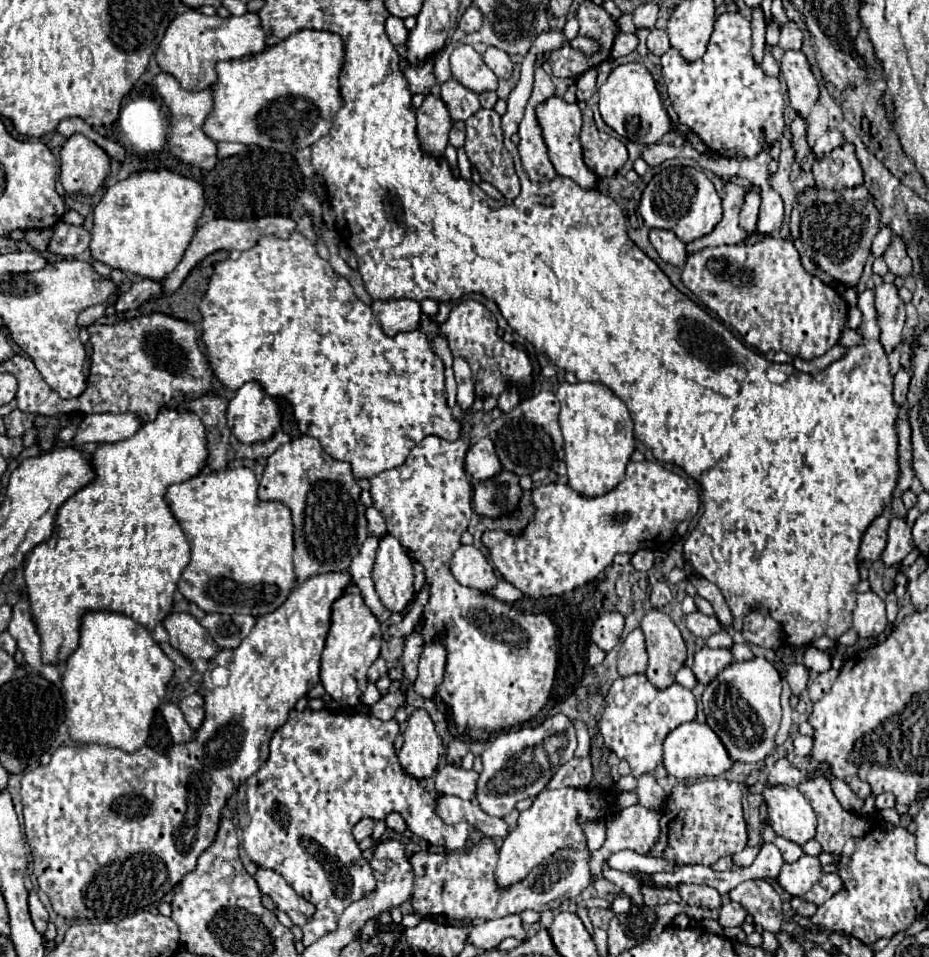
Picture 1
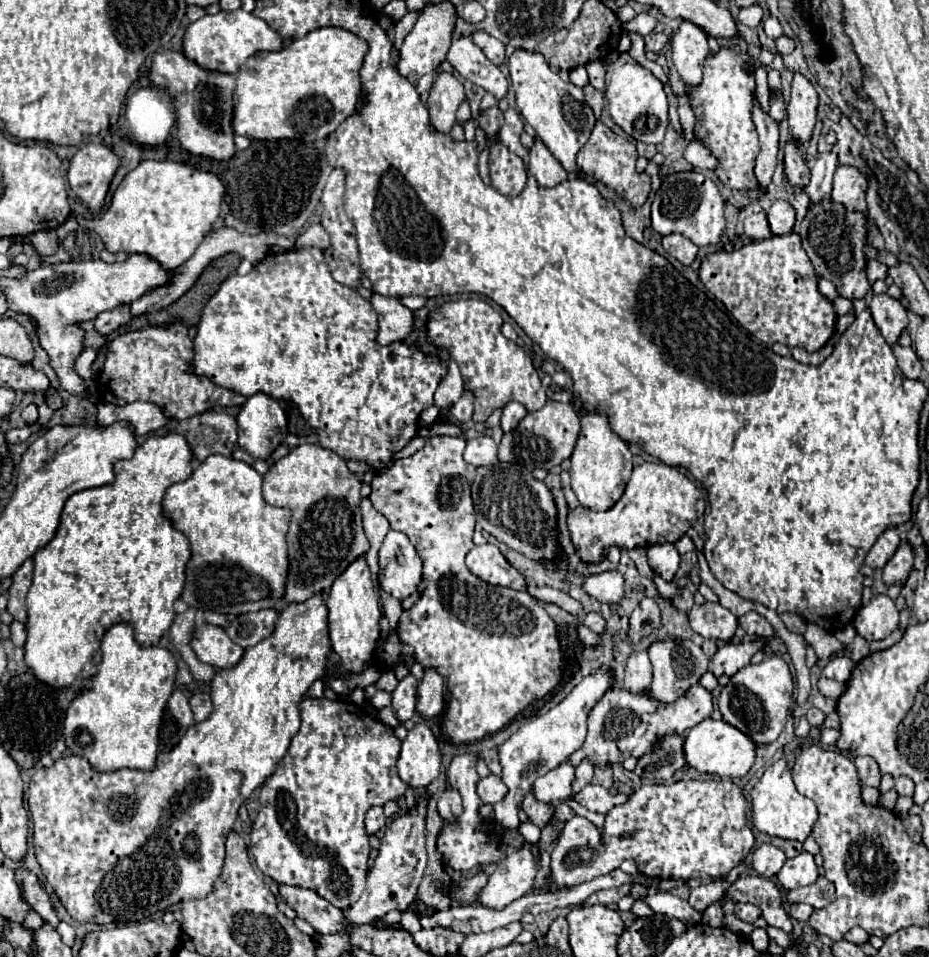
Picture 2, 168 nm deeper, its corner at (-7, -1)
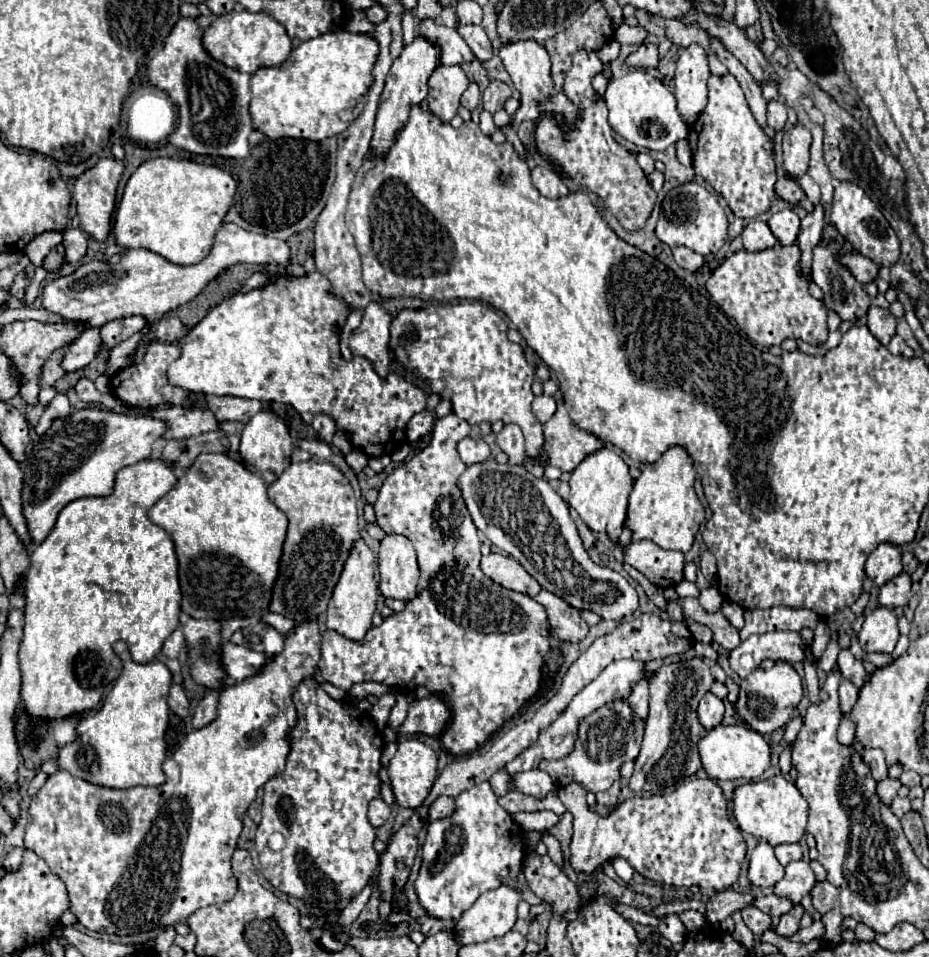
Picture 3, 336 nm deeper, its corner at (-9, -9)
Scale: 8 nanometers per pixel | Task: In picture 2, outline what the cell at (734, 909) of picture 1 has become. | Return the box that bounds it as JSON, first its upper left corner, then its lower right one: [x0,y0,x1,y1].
[734,904,762,922]

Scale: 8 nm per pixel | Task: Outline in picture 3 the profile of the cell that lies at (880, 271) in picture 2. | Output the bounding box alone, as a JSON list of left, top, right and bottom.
[840,254,878,284]

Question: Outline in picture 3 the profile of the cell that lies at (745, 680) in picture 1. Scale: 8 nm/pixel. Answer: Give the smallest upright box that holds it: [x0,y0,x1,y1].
[734,662,802,736]

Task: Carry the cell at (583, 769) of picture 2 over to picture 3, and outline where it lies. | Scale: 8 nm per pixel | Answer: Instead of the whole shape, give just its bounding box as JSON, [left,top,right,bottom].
[558,778,746,890]

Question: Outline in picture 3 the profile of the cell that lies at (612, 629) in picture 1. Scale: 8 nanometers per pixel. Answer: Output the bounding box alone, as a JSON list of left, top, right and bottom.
[534,590,588,642]

